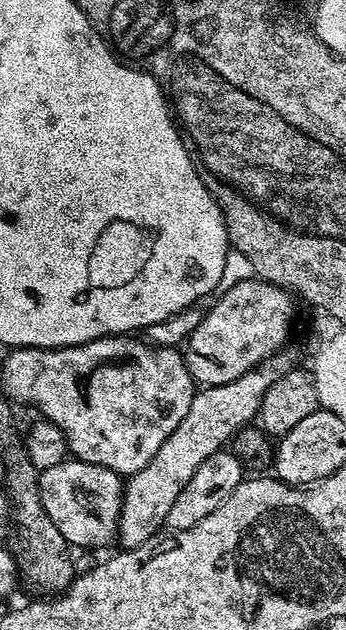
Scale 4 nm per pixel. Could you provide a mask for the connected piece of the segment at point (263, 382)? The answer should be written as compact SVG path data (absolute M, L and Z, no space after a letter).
M285 353L274 354L255 369L243 372L243 376L227 384L207 386L194 393L191 408L187 408L187 416L179 420L179 428L175 428L175 432L163 440L163 448L151 456L151 464L128 475L124 483L121 518L117 522L117 538L124 549L135 548L158 533L166 525L175 500L179 500L179 492L187 488L187 480L195 476L199 464L203 464L203 460L215 452L226 449L235 436L242 433L243 427L256 419L267 388L271 388L279 376L294 369L292 356Z

